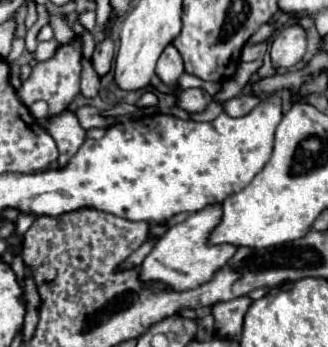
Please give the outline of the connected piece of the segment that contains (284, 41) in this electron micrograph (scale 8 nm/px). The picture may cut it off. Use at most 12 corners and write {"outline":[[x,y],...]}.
{"outline":[[286,25],[270,55],[274,67],[292,67],[306,53],[306,29]]}

